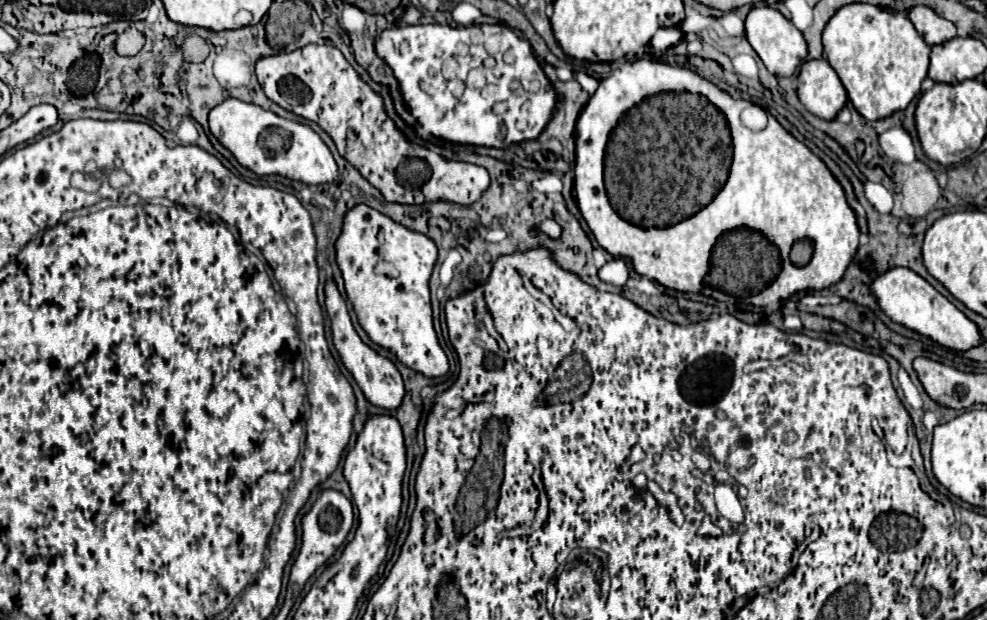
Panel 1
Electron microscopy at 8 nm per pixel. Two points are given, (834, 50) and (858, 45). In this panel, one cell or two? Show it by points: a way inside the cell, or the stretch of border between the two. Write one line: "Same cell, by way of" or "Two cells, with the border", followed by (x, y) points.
Same cell, by way of (846, 49)

